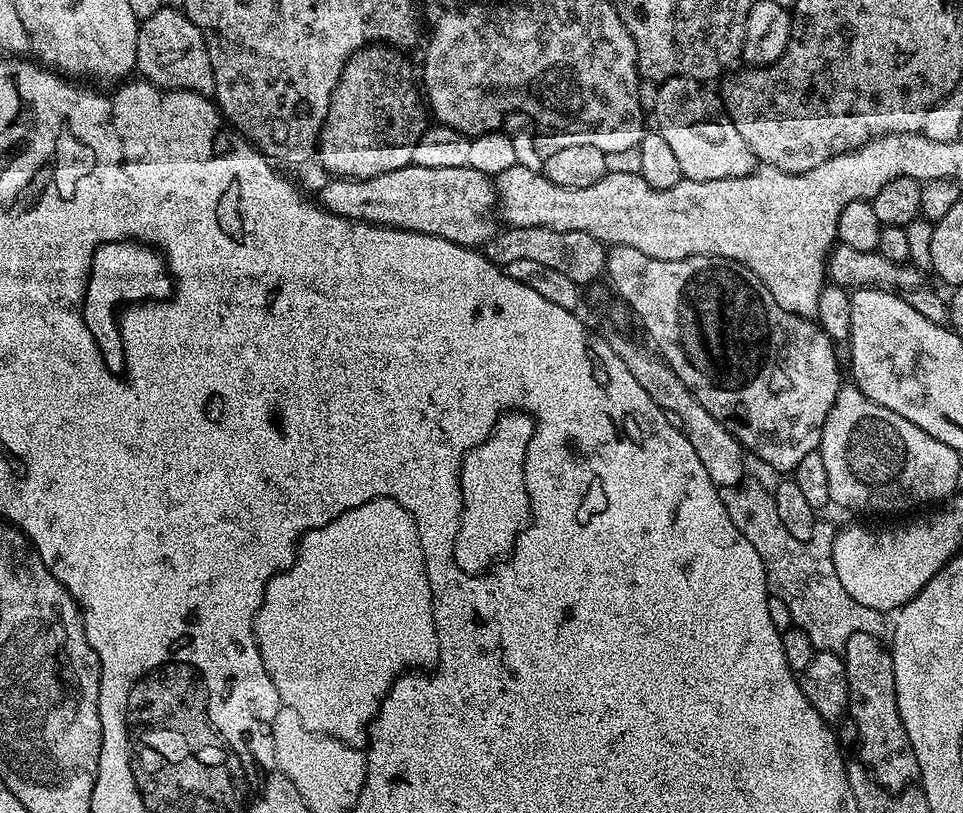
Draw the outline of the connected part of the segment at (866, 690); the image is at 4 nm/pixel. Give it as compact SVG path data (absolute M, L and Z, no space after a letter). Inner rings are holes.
M865 632L851 635L842 649L848 683L847 715L856 723L860 735L859 763L871 772L883 788L903 790L920 775L918 758L910 746L910 738L902 726L896 705L894 662L892 653L877 637Z

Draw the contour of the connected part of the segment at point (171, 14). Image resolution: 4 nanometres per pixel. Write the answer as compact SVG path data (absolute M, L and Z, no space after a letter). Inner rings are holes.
M179 7L163 8L140 20L136 72L160 88L185 88L187 92L212 92L214 76L206 42Z

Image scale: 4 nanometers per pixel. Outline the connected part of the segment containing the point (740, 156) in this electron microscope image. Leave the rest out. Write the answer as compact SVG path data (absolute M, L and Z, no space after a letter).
M675 76L663 81L656 90L655 127L666 138L685 180L742 178L758 167L756 155L730 122L724 101L707 83Z

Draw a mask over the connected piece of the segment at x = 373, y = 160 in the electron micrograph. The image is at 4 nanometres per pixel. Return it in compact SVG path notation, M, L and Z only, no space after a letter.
M373 42L358 51L344 63L344 72L332 91L332 101L324 125L320 130L318 141L319 167L325 168L333 177L349 176L358 178L374 178L378 174L386 174L390 170L402 170L414 158L414 146L418 146L418 138L422 138L426 121L426 104L418 87L417 77L412 77L412 68L403 51L387 44Z

